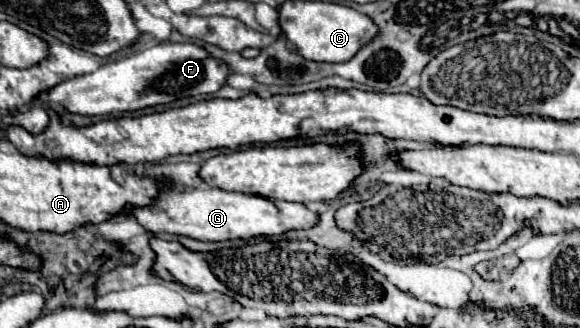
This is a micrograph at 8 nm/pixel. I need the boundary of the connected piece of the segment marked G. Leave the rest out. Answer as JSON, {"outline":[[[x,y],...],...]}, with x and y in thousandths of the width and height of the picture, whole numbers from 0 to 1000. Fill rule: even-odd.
{"outline":[[[295,576],[278,582],[260,631],[240,631],[229,643],[240,686],[260,710],[319,716],[340,735],[405,735],[440,723],[474,723],[502,698],[536,698],[550,674],[550,649],[529,637],[522,619],[467,613],[447,595],[391,588],[384,576]]]}

